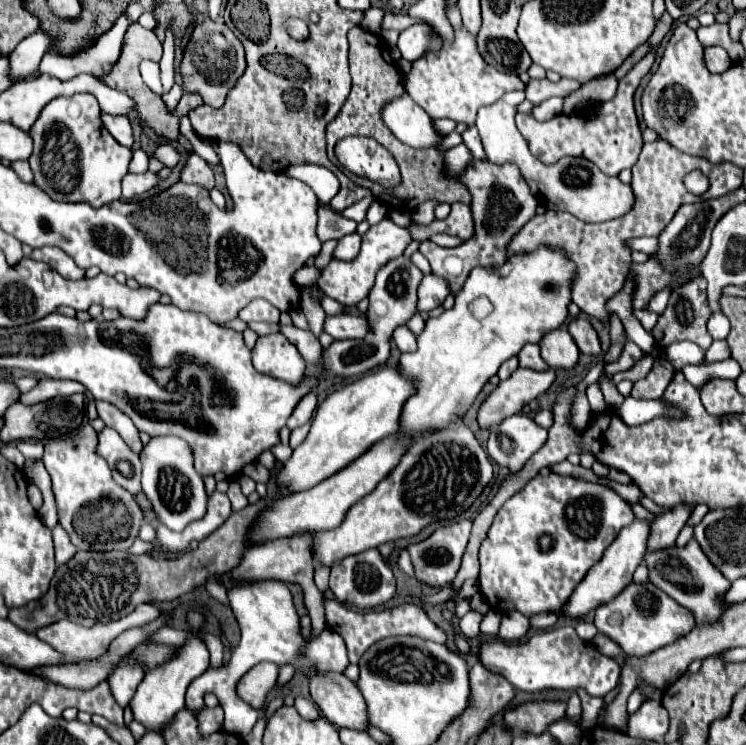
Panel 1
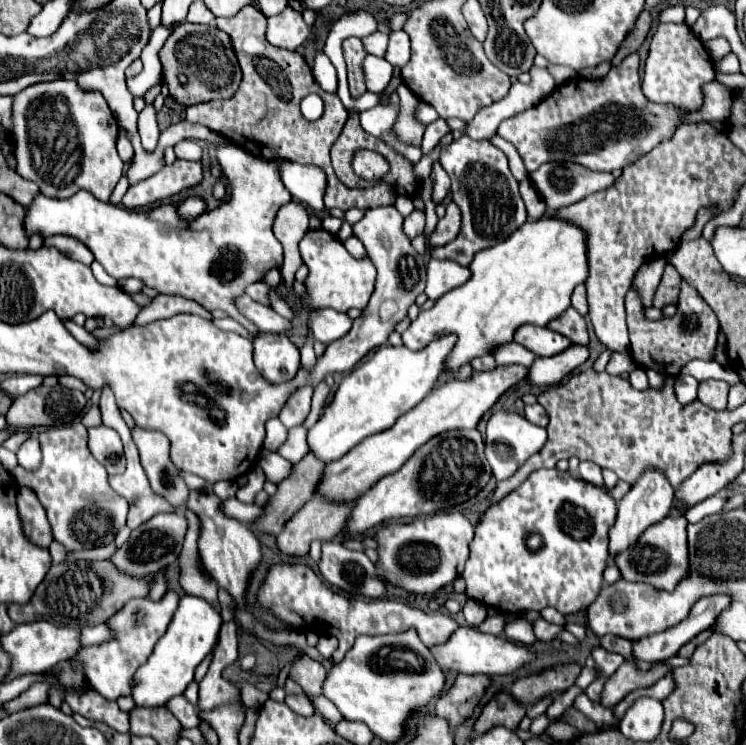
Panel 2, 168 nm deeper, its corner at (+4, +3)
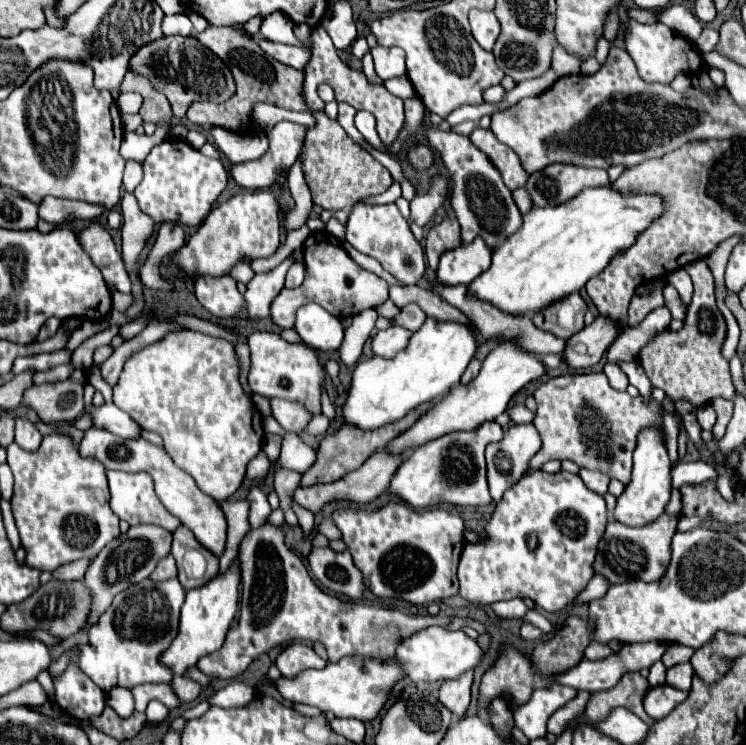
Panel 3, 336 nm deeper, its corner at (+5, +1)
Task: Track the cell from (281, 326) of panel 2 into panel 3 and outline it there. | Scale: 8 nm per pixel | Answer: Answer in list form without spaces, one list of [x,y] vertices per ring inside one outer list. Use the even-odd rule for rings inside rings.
[[[196,277],[194,291],[198,301],[216,317],[240,319],[238,309],[242,309],[242,295],[236,289],[232,277]]]

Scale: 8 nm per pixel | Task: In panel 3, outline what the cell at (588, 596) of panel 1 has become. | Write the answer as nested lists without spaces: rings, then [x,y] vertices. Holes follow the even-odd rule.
[[[646,429],[638,437],[638,445],[634,451],[634,469],[632,479],[624,487],[624,493],[618,497],[614,519],[622,521],[630,527],[644,527],[654,523],[664,511],[672,495],[672,465],[666,453],[666,445],[656,429]]]

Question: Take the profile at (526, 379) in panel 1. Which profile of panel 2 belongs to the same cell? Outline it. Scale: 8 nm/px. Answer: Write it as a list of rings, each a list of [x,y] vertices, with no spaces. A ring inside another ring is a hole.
[[[571,345],[565,351],[551,357],[537,357],[529,367],[531,385],[547,387],[557,385],[565,375],[583,365],[589,359],[589,345]]]

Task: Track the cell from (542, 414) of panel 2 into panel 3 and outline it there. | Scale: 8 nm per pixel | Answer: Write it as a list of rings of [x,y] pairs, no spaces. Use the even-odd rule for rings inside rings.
[[[522,405],[510,407],[508,413],[510,413],[510,417],[512,417],[514,423],[532,423],[532,421],[534,421],[534,413],[532,413],[530,409],[522,407]]]

